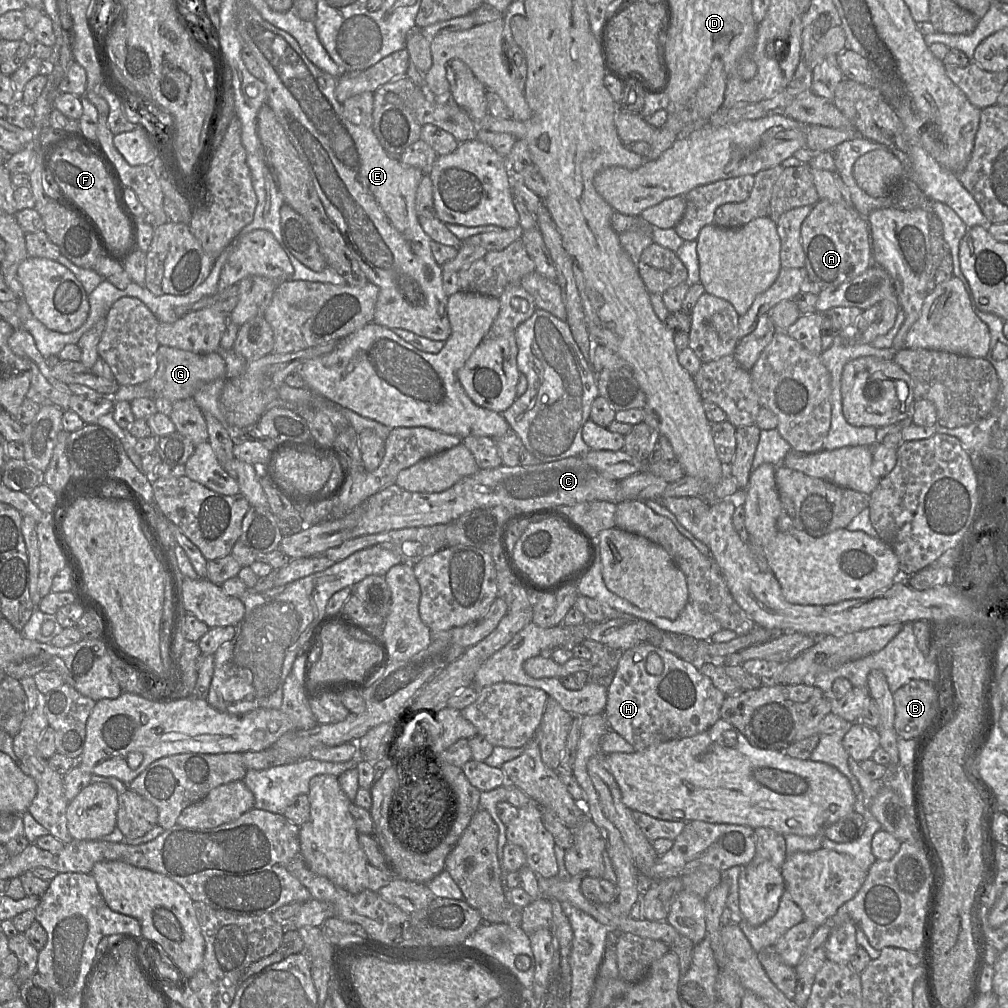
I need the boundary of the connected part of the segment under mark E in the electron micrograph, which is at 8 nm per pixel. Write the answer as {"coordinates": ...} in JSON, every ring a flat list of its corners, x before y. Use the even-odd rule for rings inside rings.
{"coordinates":[[251,4,239,6,238,32,242,46,250,48,263,71,267,104,305,164,327,215,337,226,368,281,379,288,373,322,390,329,408,330,430,340,446,341,451,335,451,326,447,315,448,296,443,289,443,270,433,257,432,239,424,232,415,207,417,187,424,173,389,156,372,128,351,123,336,98,338,79,313,65,290,34,265,21]]}

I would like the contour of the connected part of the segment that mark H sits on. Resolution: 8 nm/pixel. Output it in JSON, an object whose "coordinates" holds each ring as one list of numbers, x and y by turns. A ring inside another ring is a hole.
{"coordinates":[[640,643,623,652,614,678,608,686,604,715,610,729,622,736,636,751,641,751,655,744,689,738,705,732,720,719,720,709,725,698,726,695,694,664,660,647],[650,653,656,653,662,659,663,671,660,674,652,675,647,672,646,660]]}

